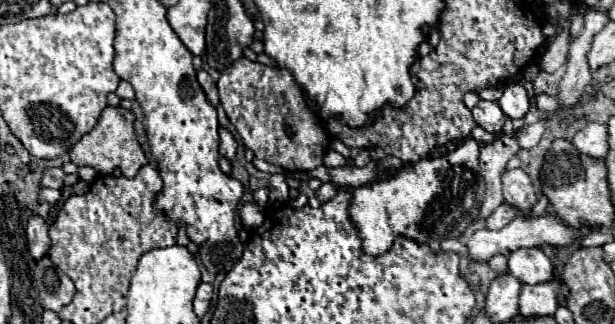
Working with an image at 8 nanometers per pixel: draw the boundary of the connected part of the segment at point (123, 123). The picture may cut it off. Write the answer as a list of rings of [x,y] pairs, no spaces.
[[[105,107],[97,127],[71,149],[71,161],[77,167],[93,167],[101,175],[111,175],[115,169],[121,169],[125,177],[135,177],[137,171],[147,165],[145,153],[135,137],[135,115],[123,107]]]

